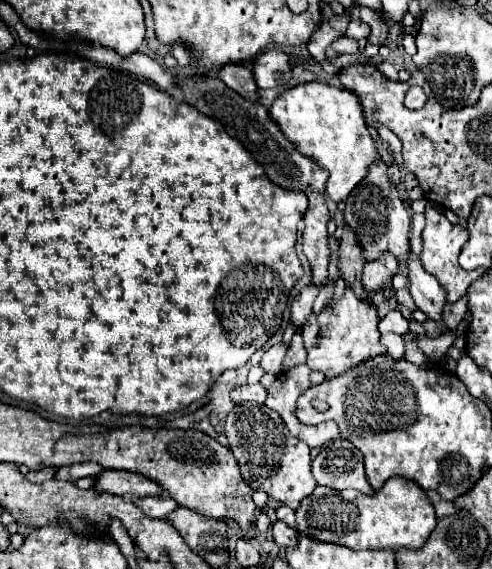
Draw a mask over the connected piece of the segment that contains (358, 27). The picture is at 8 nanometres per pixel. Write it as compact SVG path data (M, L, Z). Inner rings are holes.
M352 19L352 21L348 23L346 37L360 41L360 39L366 39L368 35L370 35L370 27L368 27L364 21L360 21L360 19Z

